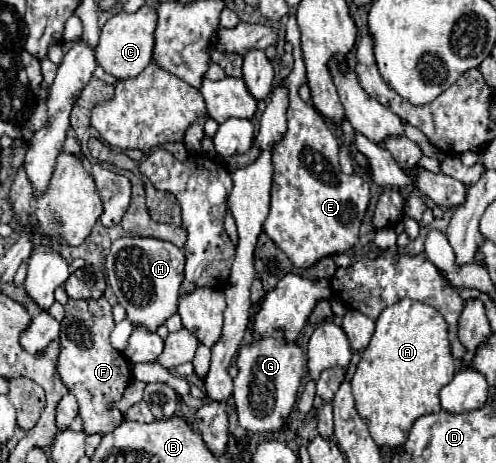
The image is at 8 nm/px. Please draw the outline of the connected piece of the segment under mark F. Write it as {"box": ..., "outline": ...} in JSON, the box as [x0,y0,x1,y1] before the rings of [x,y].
{"box":[57,298,131,436],"outline":[[[105,298],[67,300],[65,318],[61,320],[59,332],[61,352],[57,358],[57,374],[61,382],[67,386],[67,390],[77,398],[79,416],[83,420],[83,430],[87,434],[103,436],[115,430],[123,420],[123,414],[117,408],[113,408],[113,404],[123,396],[123,390],[129,384],[131,364],[109,342],[113,326],[115,326],[113,312]]]}

